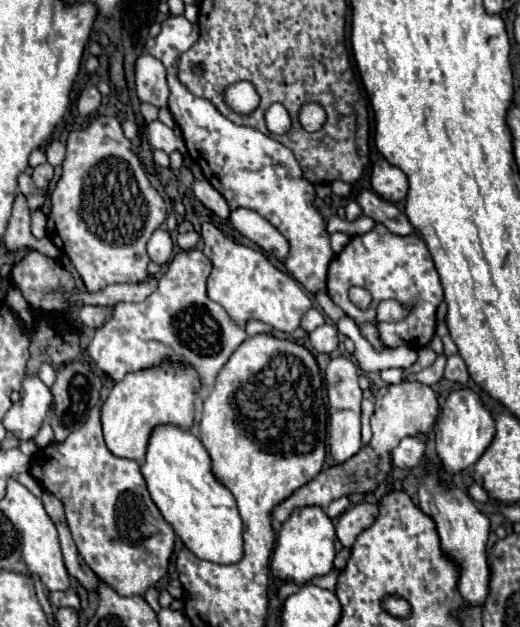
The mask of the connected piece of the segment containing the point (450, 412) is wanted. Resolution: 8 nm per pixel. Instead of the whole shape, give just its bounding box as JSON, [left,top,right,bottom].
[433,388,495,474]

